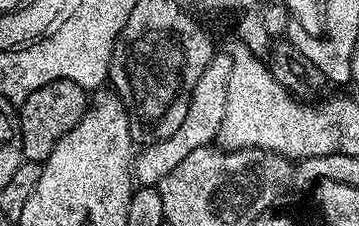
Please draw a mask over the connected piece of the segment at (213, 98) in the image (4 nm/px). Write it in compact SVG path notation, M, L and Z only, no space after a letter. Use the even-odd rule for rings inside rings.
M217 52L206 63L206 71L198 79L192 92L188 114L182 119L182 125L169 137L161 141L152 141L144 150L137 152L134 157L134 177L141 186L156 187L160 180L168 175L190 151L198 151L198 147L213 144L220 134L222 115L226 115L226 87L229 85L230 72L233 66L231 52Z

